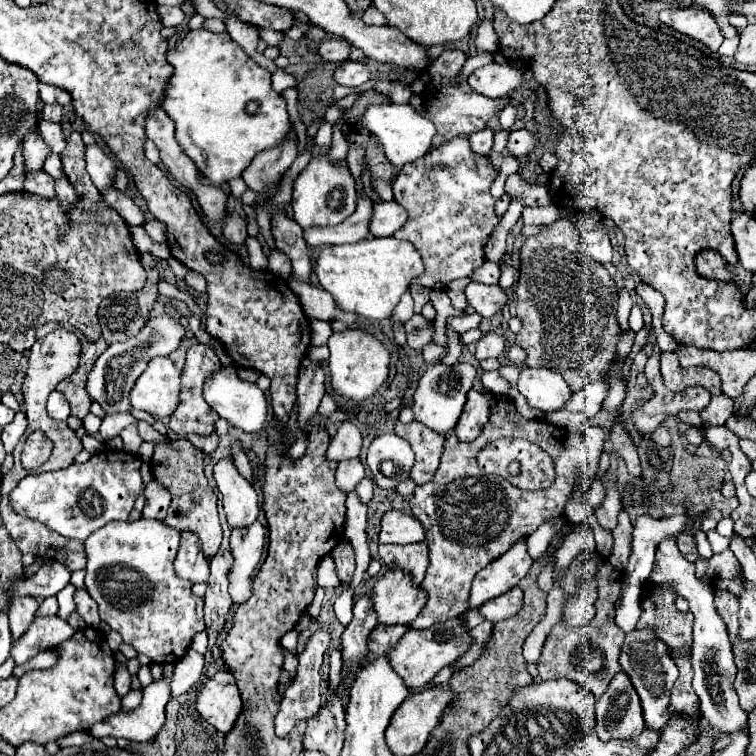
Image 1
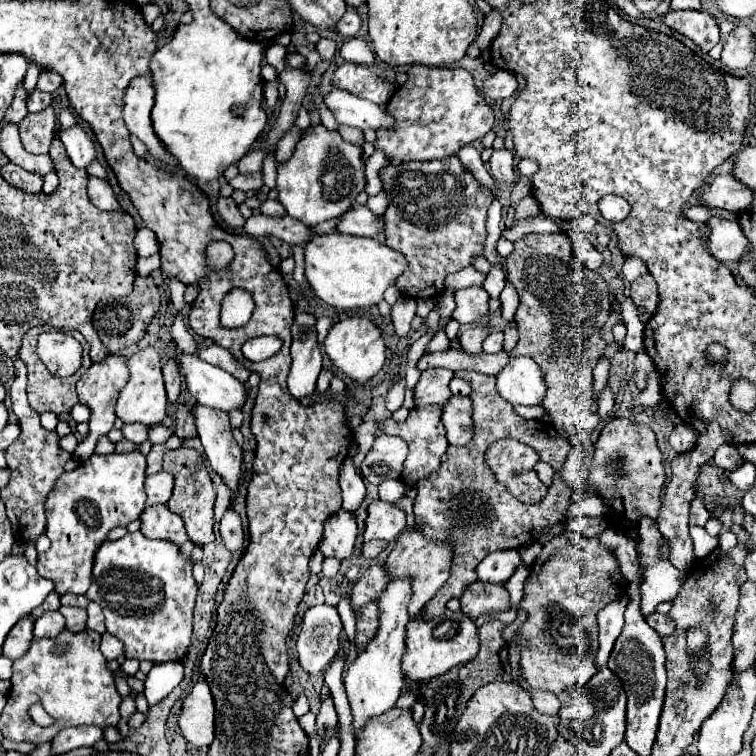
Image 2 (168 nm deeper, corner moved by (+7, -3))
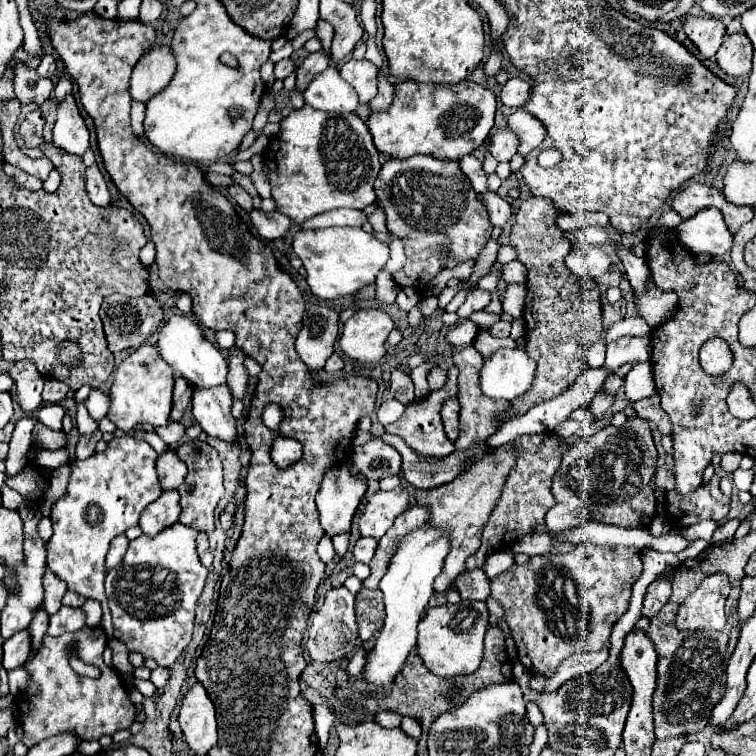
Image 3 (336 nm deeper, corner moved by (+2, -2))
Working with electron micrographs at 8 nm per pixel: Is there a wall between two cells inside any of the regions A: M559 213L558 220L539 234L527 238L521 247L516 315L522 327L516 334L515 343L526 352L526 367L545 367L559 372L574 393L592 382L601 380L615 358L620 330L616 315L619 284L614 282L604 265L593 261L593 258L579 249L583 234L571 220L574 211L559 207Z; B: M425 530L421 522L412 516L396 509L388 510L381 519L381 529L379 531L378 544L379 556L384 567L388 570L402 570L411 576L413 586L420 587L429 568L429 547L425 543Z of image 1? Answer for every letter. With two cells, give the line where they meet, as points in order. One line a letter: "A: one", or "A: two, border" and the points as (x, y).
A: one
B: two, border (423, 541), (403, 544), (383, 543), (380, 545)

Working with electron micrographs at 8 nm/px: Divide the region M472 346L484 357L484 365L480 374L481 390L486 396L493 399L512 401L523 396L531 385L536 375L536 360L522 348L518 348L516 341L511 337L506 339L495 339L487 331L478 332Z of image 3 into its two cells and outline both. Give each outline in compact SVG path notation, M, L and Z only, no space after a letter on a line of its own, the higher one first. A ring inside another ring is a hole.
M488 330L478 332L474 342L472 342L472 346L479 352L479 355L484 358L491 357L492 353L496 353L503 348L516 349L518 347L516 341L513 341L511 337L495 339L489 334Z
M503 348L484 358L481 390L493 399L512 401L523 396L536 375L536 360L522 348Z

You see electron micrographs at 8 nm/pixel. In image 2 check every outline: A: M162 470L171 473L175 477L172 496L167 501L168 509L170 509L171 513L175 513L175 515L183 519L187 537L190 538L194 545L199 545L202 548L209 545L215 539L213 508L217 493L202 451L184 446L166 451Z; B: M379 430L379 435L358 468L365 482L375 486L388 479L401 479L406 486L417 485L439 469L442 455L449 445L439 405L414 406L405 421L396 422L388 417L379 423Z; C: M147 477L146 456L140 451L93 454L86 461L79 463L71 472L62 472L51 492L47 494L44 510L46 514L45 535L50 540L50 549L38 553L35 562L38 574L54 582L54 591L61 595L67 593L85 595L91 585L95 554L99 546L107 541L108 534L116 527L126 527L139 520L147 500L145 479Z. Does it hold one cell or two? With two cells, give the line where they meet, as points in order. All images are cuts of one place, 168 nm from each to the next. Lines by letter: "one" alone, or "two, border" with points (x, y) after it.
A: one
B: two, border (380, 433), (397, 435), (407, 445), (408, 452), (402, 463), (401, 478)
C: one

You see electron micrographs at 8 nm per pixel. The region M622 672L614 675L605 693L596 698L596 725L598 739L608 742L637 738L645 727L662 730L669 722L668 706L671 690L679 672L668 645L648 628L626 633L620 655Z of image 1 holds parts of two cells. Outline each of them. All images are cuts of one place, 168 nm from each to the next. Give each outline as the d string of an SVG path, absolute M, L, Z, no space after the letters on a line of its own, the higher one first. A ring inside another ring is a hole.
M648 628L634 629L626 633L620 655L622 671L626 672L640 698L646 727L662 730L669 722L668 706L671 690L677 681L679 672L668 645L657 638Z
M626 672L614 675L605 693L596 700L594 732L598 739L633 739L645 730L640 698Z

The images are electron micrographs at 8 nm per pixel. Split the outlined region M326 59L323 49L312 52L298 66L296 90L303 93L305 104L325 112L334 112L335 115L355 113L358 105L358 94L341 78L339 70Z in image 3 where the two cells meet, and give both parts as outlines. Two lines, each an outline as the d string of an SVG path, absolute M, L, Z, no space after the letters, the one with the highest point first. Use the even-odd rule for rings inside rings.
M323 49L309 54L309 56L298 66L296 71L296 90L304 93L317 75L326 71L329 65L331 65L331 62L326 59L326 54L323 53Z
M334 64L318 74L303 93L305 104L335 115L355 113L358 105L358 94L341 78Z

